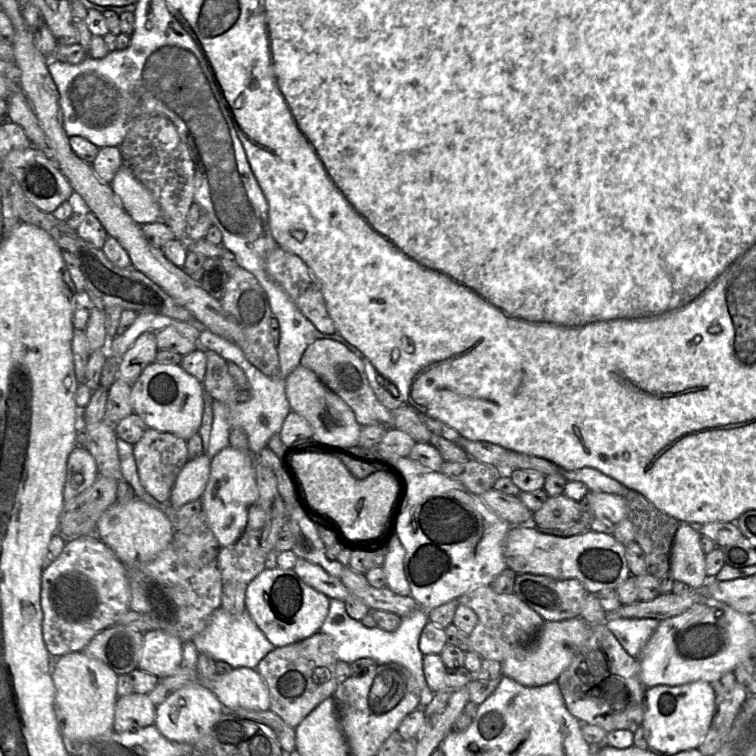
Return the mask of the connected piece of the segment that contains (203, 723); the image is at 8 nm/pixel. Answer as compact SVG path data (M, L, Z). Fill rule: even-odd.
M196 682L177 689L156 707L154 725L167 739L193 745L216 722L223 713L223 705L219 699L201 683Z

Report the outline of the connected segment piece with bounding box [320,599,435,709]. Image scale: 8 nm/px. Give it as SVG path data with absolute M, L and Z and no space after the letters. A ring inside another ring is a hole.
M330 599L329 612L320 631L329 635L336 646L340 661L351 664L361 658L371 658L377 664L398 663L407 668L417 681L421 693L420 708L425 708L433 699L434 692L429 688L423 671L424 655L419 649L419 639L425 625L429 622L427 610L419 607L402 621L397 630L384 631L378 627L367 628L360 621L352 619L345 608L345 603Z

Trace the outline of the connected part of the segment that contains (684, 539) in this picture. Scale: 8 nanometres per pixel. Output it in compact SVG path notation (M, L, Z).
M680 523L671 550L670 572L676 581L684 582L693 589L701 589L708 583L705 559L696 526Z

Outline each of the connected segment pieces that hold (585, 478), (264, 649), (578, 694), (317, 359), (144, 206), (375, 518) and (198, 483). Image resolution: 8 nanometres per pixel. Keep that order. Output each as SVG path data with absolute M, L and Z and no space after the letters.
M559 468L559 474L567 481L584 483L590 492L611 493L624 497L629 491L629 488L625 485L593 468L582 468L579 470Z
M224 609L217 610L205 631L194 639L194 644L199 653L208 654L215 661L225 661L233 668L252 669L256 669L260 661L276 648L259 629L246 609L240 615L232 615Z
M605 623L589 624L589 627L590 637L576 649L570 665L556 680L564 703L581 724L597 725L607 733L619 729L626 729L634 733L643 722L644 695L647 689L640 678L639 661L625 651Z
M318 339L304 351L300 365L312 370L318 378L353 410L356 421L361 426L380 425L394 428L393 415L377 399L369 385L362 360L344 344L331 339Z
M123 164L110 185L122 207L137 224L164 223L160 206L151 191Z
M321 453L296 454L292 465L309 503L333 517L348 538L358 541L387 534L395 503L403 491L399 476L378 471L365 479L356 479L338 456Z
M206 453L189 459L177 476L169 504L180 508L192 500L201 500L209 479L210 467L211 459Z

